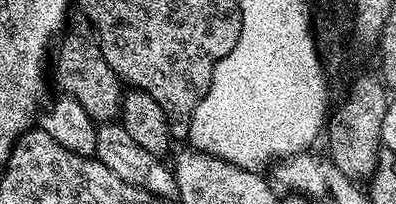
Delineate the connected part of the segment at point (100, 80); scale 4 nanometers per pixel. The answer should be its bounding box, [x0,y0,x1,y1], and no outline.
[53,33,125,123]

